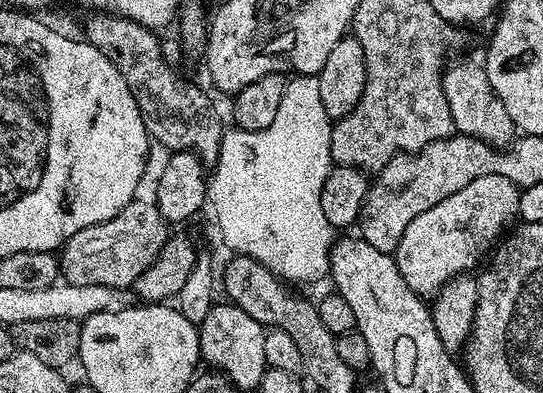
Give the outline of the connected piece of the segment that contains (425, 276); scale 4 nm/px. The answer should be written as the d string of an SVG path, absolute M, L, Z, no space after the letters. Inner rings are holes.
M478 177L470 181L470 185L458 189L458 193L446 197L446 201L438 201L434 209L426 209L426 213L414 217L414 221L406 225L406 233L402 233L402 241L398 241L394 252L406 285L410 285L416 295L435 297L451 279L471 272L468 270L480 258L483 260L517 222L520 193L521 188L510 181L510 177Z

